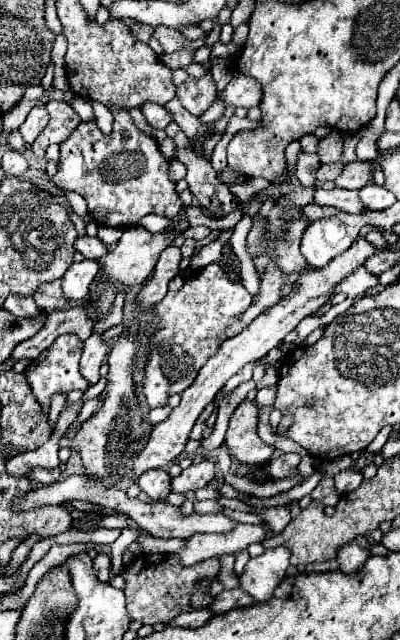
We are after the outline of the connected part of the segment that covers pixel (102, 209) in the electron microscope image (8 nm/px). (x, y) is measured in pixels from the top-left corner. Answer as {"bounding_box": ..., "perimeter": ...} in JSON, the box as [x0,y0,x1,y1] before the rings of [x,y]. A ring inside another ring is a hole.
{"bounding_box":[44,110,184,228],"perimeter":[[[114,110],[112,116],[114,116],[112,134],[104,134],[98,128],[96,120],[80,122],[78,128],[68,136],[68,140],[60,144],[58,170],[54,176],[44,174],[46,180],[58,186],[60,190],[80,194],[88,202],[90,218],[96,220],[100,226],[110,226],[110,228],[138,226],[140,218],[144,218],[146,214],[160,214],[166,216],[168,220],[176,220],[184,210],[184,204],[176,192],[176,184],[168,178],[168,160],[162,156],[158,142],[152,136],[138,130],[132,116],[126,110]]]}

